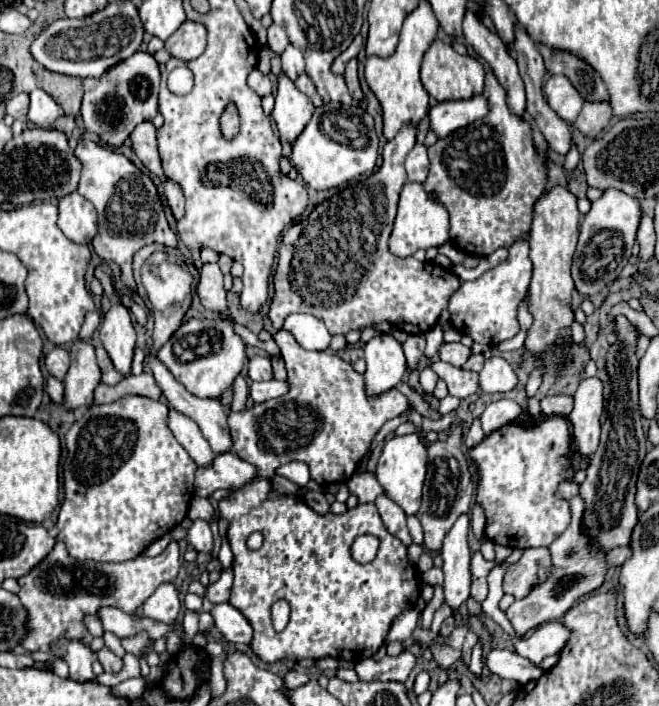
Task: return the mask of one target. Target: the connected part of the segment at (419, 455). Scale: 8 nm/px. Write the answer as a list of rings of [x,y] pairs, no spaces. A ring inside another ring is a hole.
[[[416,433],[402,435],[402,437],[396,435],[384,443],[382,455],[376,465],[376,479],[382,485],[384,495],[392,499],[396,505],[400,505],[406,515],[416,515],[420,507],[424,475],[426,475],[426,445],[420,443]]]

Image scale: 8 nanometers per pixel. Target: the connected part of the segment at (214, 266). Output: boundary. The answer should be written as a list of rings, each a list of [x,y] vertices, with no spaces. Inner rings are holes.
[[[206,263],[200,269],[196,293],[200,297],[200,303],[208,311],[214,311],[214,313],[226,311],[226,291],[222,285],[222,271],[218,263]]]

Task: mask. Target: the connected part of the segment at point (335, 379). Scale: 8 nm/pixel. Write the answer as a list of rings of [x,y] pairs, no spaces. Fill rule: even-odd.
[[[288,331],[274,335],[288,369],[288,395],[256,403],[244,413],[230,413],[228,425],[234,449],[240,459],[252,463],[260,477],[274,477],[274,469],[288,461],[304,461],[318,485],[348,481],[358,469],[360,459],[368,451],[370,441],[380,427],[408,409],[408,399],[392,389],[372,401],[364,395],[364,377],[350,363],[328,351],[306,351]],[[292,417],[298,417],[292,425]],[[294,427],[294,429],[292,429]]]

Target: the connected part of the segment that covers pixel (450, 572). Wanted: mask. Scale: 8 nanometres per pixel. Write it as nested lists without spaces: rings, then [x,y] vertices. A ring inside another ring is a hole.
[[[462,515],[444,539],[440,551],[444,559],[444,603],[450,609],[460,609],[470,597],[470,549],[468,549],[470,517]]]

